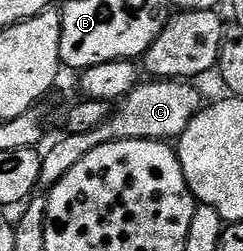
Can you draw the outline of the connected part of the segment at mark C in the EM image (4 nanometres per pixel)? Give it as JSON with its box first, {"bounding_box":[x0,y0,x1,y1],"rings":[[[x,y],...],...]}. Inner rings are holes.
{"bounding_box":[40,80,203,188],"rings":[[[149,80],[139,84],[119,105],[110,113],[109,118],[95,132],[79,132],[78,134],[66,133],[49,151],[44,151],[41,160],[40,185],[52,188],[59,179],[67,176],[87,152],[95,152],[108,142],[122,142],[136,138],[151,138],[154,140],[176,140],[181,133],[191,124],[191,120],[203,108],[201,94],[196,90],[194,83],[189,80]]]}

